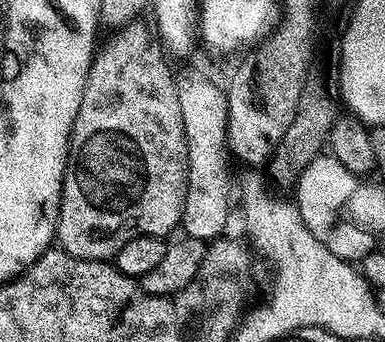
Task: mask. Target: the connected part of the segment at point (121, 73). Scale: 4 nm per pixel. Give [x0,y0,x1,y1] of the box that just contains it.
[56,23,189,261]

